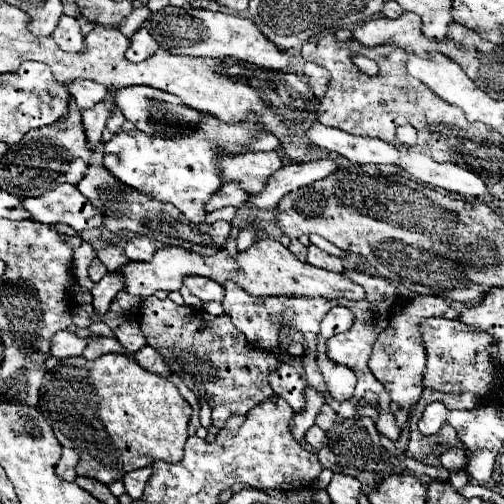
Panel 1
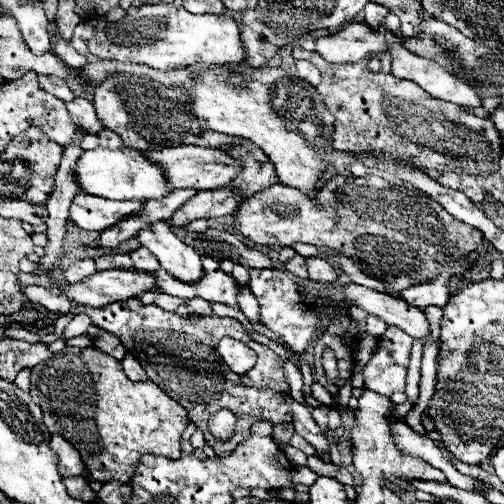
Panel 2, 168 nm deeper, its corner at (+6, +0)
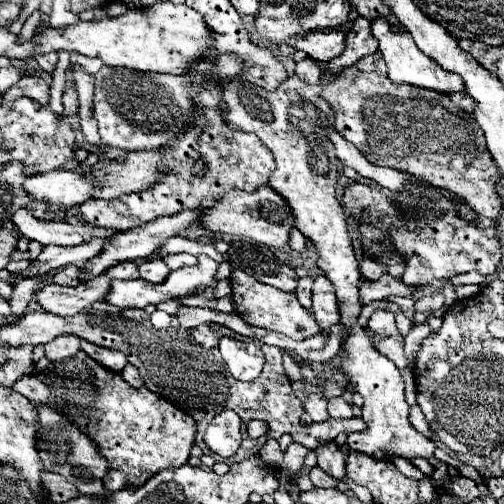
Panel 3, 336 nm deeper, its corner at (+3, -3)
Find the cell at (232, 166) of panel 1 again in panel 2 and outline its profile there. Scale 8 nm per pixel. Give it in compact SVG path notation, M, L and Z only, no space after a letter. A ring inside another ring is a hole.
M180 145L172 149L160 149L148 153L152 161L160 161L164 165L164 173L168 173L172 187L196 187L196 189L220 189L228 187L236 175L240 173L240 161L230 157L222 149L212 149L212 147L196 147L196 145Z

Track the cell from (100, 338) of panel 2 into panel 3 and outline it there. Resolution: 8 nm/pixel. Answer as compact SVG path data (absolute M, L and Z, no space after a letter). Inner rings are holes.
M81 342L81 350L89 356L89 358L93 358L97 364L101 364L103 368L107 368L107 370L111 370L111 372L121 372L123 368L125 368L125 364L127 364L127 356L123 356L123 354L119 354L119 352L115 352L115 350L107 350L107 348L95 348L95 344L87 344L87 342Z

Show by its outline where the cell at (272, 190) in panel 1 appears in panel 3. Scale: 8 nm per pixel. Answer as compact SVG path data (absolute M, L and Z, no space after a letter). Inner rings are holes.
M183 210L183 212L175 214L175 216L165 216L165 218L159 218L159 220L141 224L139 228L133 228L133 230L127 230L127 232L117 232L117 234L113 234L113 236L109 238L109 242L103 246L103 250L101 250L95 258L91 258L91 260L79 270L81 276L79 276L77 280L79 280L79 282L89 282L89 280L93 280L93 278L105 274L111 266L115 266L115 264L119 264L119 262L125 262L125 260L133 260L133 262L135 262L135 260L147 258L147 256L151 256L151 254L155 252L155 248L157 248L163 240L167 240L169 236L179 234L183 228L187 228L189 224L193 224L193 222L197 222L197 220L199 220L197 210Z

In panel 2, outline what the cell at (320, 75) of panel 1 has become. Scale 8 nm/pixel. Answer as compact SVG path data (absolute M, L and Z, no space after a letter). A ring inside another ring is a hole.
M296 61L296 71L298 71L298 75L304 81L308 81L314 87L320 83L320 71L312 63L308 63L308 61Z

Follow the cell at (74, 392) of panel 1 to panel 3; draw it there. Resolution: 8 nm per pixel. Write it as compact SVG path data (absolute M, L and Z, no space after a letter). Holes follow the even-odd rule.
M83 350L67 360L51 362L43 374L23 376L11 390L27 396L35 406L47 404L63 410L77 428L99 444L109 462L109 472L103 478L109 492L129 486L139 488L161 470L187 464L195 444L195 420L187 412L155 396L145 386L131 388L119 374L107 372Z

